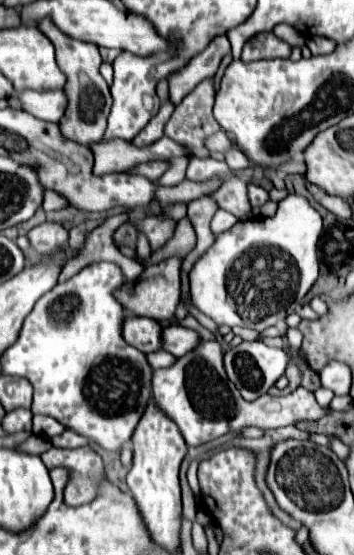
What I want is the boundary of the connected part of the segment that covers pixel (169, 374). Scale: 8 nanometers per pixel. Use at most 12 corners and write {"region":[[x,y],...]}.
{"region":[[218,341],[154,371],[156,407],[188,445],[330,413],[298,387],[244,401]]}

